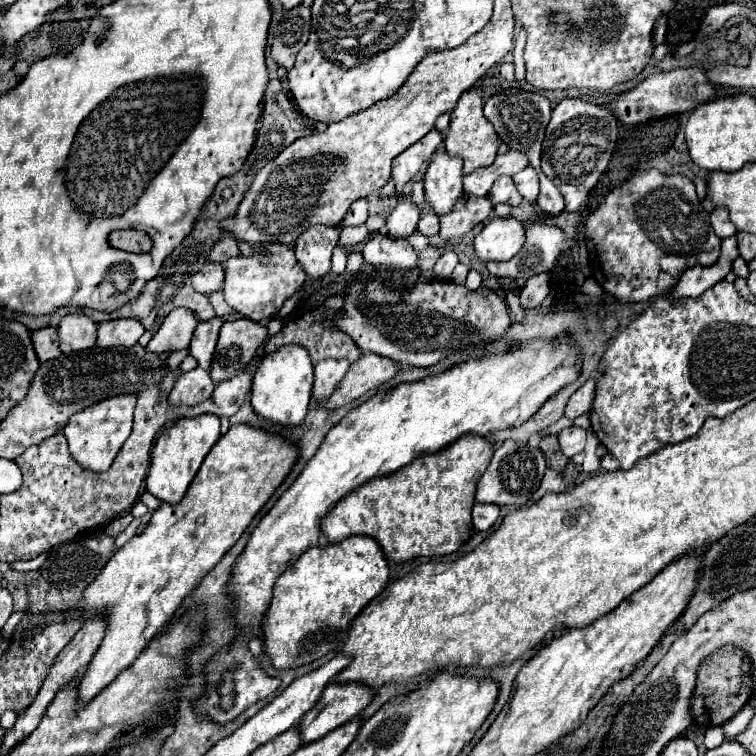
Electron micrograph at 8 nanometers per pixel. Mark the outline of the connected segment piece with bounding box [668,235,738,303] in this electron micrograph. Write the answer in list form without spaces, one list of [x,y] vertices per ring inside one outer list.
[[[732,235],[722,241],[722,255],[718,263],[710,267],[692,267],[688,269],[688,273],[682,273],[680,281],[676,281],[676,285],[668,291],[668,299],[676,303],[686,297],[702,295],[706,289],[714,287],[728,275],[730,265],[736,257],[738,257],[738,239]]]

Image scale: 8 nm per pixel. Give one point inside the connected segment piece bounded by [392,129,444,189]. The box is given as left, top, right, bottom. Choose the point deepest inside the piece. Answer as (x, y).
(405, 167)

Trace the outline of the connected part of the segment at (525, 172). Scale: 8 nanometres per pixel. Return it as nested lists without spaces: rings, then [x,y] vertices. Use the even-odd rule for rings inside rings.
[[[532,167],[522,169],[522,171],[516,173],[512,179],[514,179],[514,183],[516,183],[518,193],[520,193],[524,199],[534,201],[534,199],[538,197],[538,175],[534,173]]]

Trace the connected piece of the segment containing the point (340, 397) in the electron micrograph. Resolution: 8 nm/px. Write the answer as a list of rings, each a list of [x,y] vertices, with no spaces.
[[[362,353],[362,357],[350,365],[346,377],[336,387],[334,395],[324,403],[326,409],[340,409],[346,403],[356,401],[366,391],[396,377],[398,365],[376,353]]]

